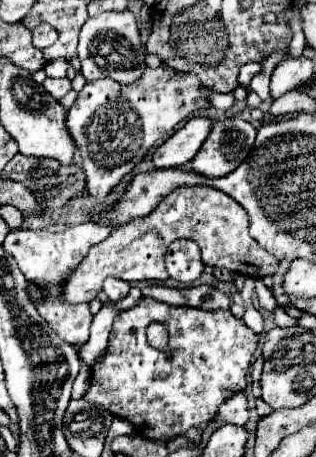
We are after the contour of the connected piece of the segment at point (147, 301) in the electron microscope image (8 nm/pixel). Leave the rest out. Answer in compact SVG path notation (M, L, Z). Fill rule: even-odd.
M143 297L139 304L128 311L120 311L118 319L114 319L108 351L104 359L94 365L92 383L84 399L108 409L116 417L130 421L134 425L136 435L152 441L174 439L178 435L184 435L192 427L204 431L224 401L248 389L250 363L256 347L258 347L258 335L252 329L248 329L242 319L236 319L230 311L204 311L187 306L174 307L150 297ZM157 321L166 325L170 331L168 353L156 351L154 347L148 345L146 327Z

